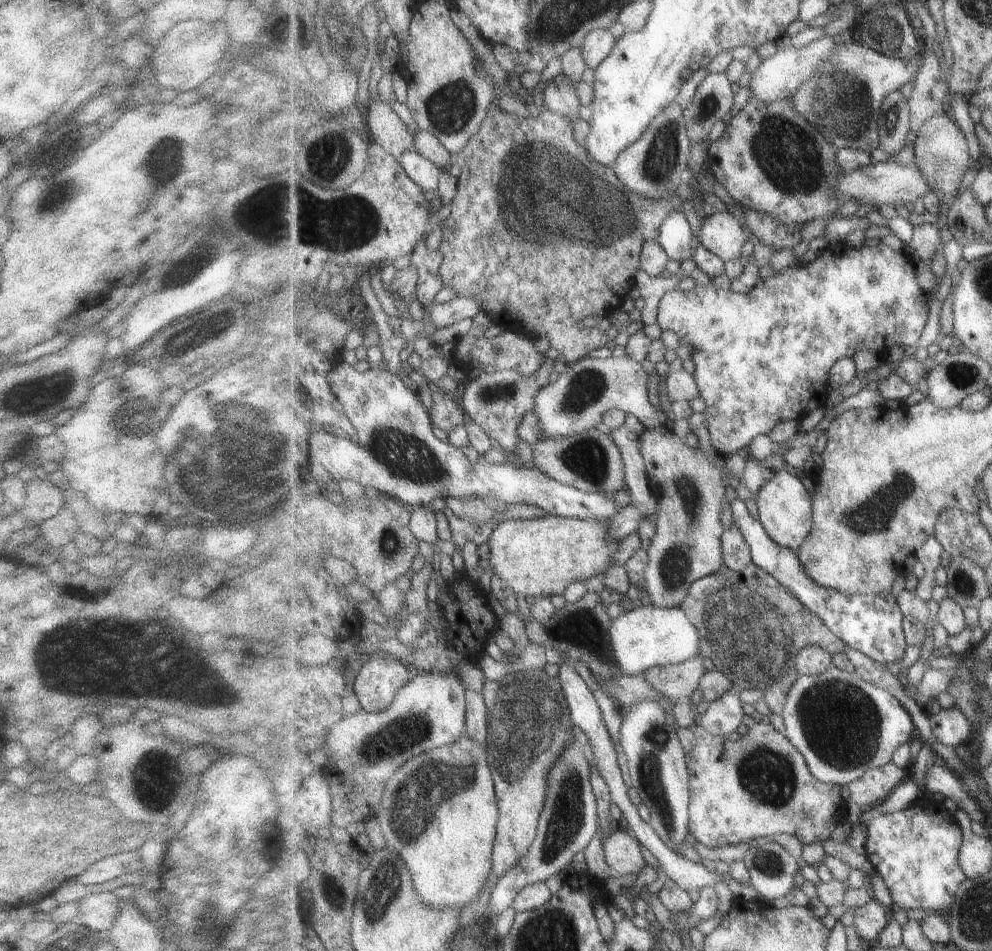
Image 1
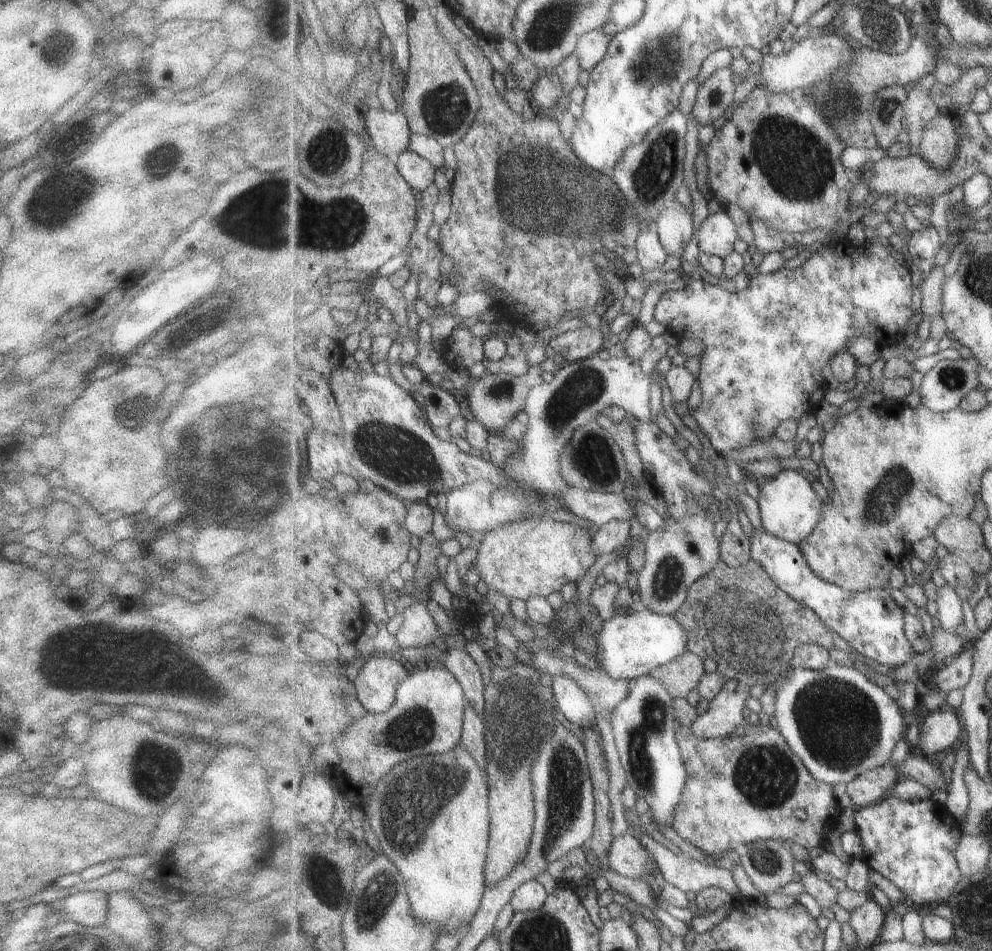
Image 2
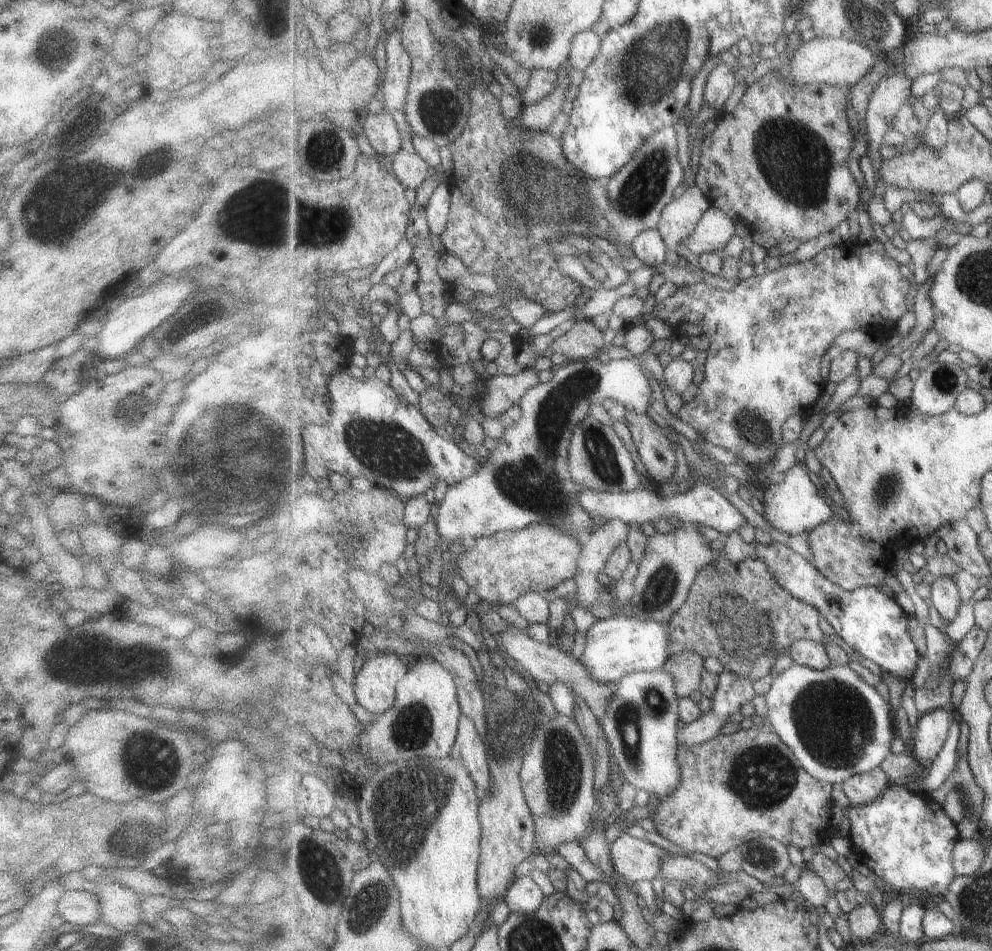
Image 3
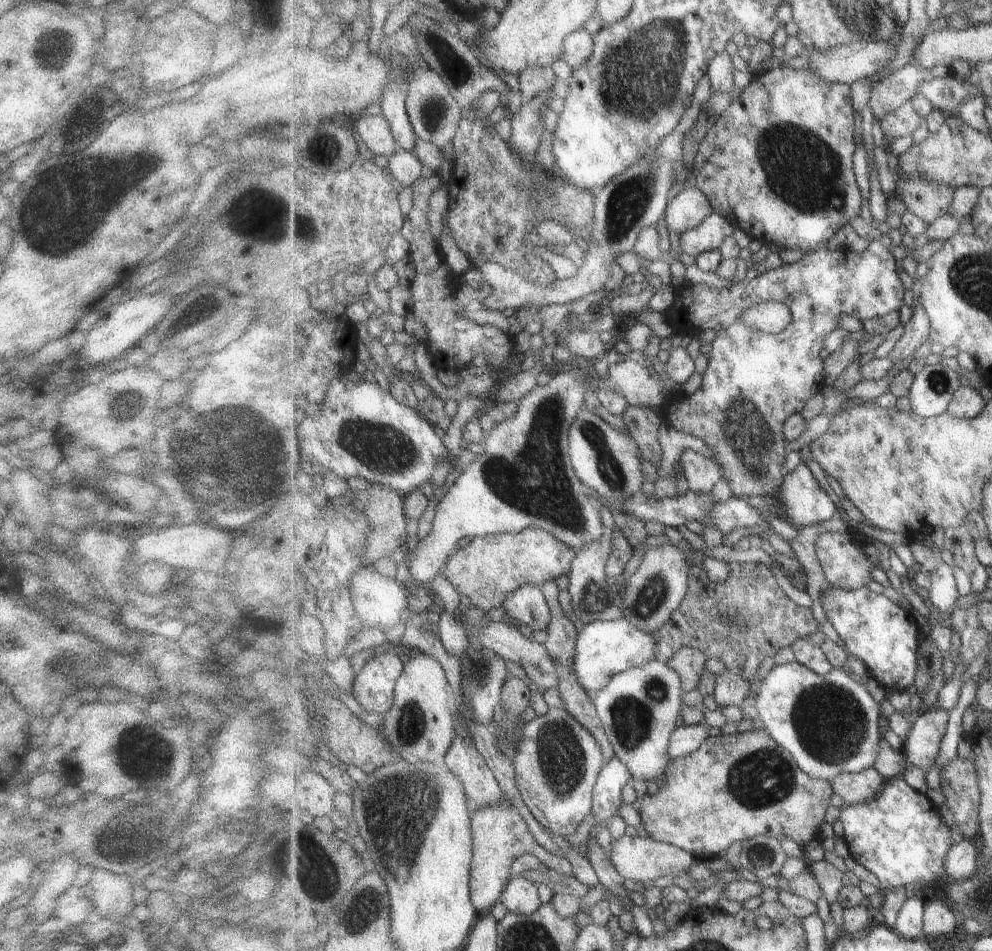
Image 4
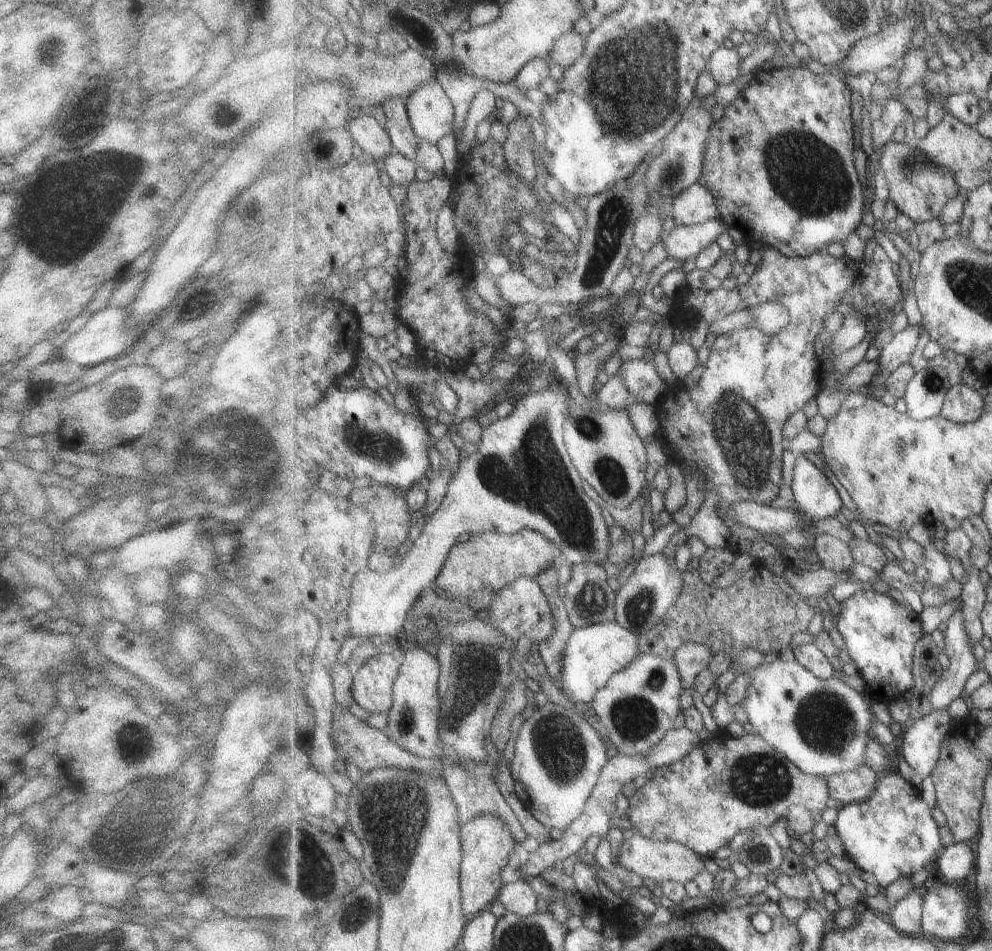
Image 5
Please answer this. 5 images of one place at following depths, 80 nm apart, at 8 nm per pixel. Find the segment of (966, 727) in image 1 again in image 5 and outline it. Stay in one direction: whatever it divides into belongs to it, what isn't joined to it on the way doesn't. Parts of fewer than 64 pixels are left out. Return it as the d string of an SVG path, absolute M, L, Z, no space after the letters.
M933 710L925 718L906 727L900 754L921 779L927 778L933 773L937 762L939 762L941 746L943 746L947 734L950 734L952 726L951 714L947 710Z

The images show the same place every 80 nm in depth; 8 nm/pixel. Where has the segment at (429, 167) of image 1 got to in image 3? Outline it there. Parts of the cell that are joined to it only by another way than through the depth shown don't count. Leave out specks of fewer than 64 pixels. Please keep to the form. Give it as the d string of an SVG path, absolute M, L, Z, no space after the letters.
M406 147L392 158L392 173L406 188L417 189L429 178L429 164L410 147Z

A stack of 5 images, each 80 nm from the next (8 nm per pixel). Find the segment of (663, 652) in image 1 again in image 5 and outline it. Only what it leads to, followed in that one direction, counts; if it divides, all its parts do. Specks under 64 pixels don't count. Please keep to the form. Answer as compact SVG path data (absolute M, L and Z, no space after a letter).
M619 622L596 623L576 629L567 638L565 654L561 658L563 666L559 670L561 672L560 690L567 699L575 703L591 705L600 689L604 688L617 672L629 666L639 654L641 654L639 635Z

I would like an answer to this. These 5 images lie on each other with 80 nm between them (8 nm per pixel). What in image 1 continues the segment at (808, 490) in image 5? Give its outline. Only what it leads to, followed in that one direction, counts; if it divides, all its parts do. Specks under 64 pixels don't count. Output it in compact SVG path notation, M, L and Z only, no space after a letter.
M783 470L775 474L765 483L757 494L759 521L765 531L781 546L785 548L799 549L804 544L805 538L813 530L813 496L805 488L804 482L795 474L789 474Z

